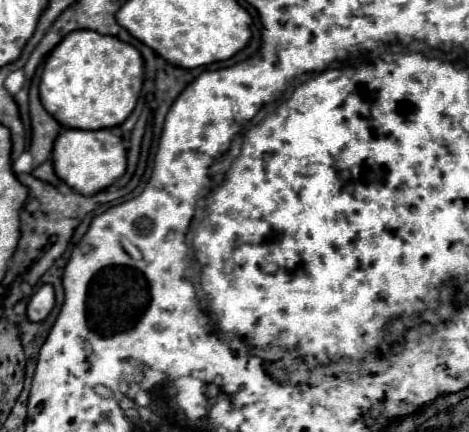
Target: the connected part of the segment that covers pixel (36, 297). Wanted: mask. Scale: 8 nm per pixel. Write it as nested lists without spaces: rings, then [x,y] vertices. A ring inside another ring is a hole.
[[[43,284],[29,300],[27,304],[27,316],[31,322],[39,322],[45,320],[49,316],[49,312],[53,310],[55,304],[55,292],[51,284]]]

